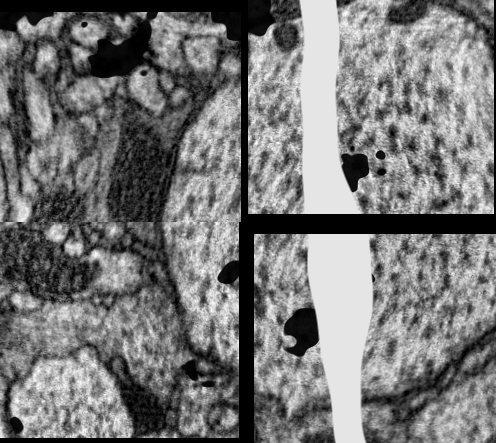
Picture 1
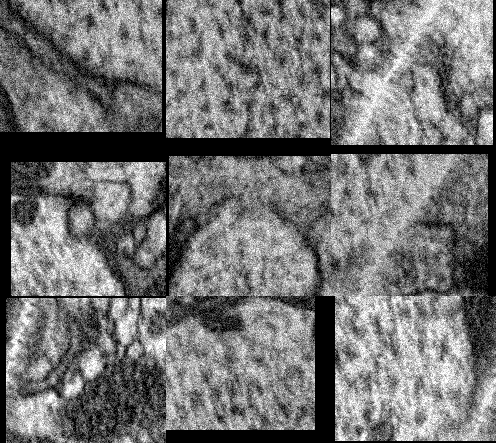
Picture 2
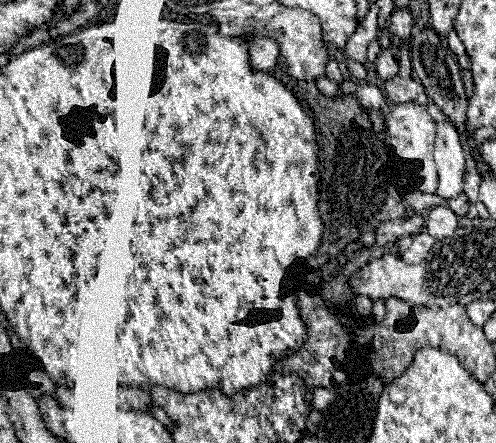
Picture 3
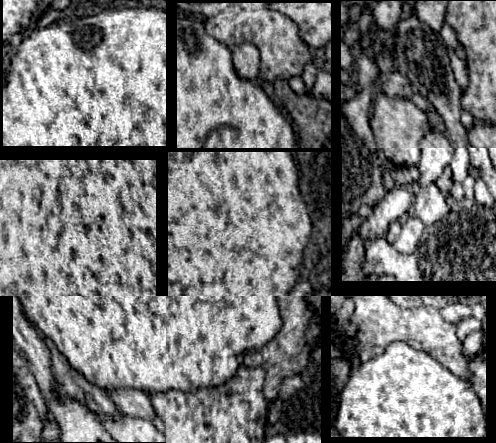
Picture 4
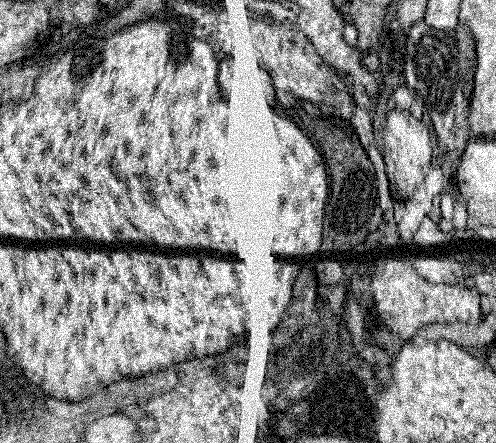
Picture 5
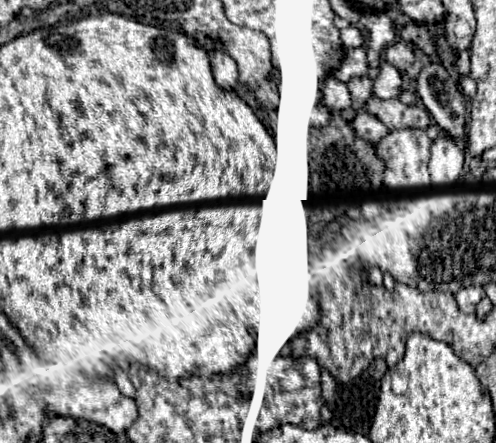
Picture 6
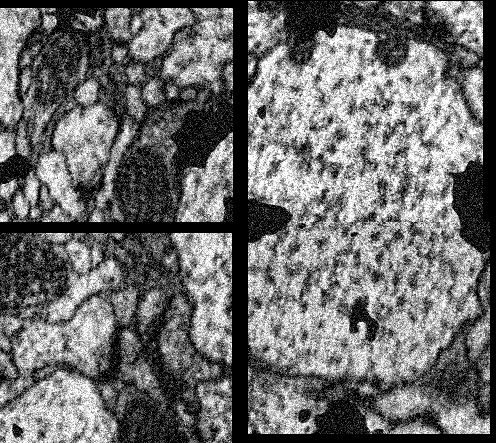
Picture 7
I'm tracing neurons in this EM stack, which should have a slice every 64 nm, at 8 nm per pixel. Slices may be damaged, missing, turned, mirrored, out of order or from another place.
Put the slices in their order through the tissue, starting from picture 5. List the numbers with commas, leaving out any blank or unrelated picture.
5, 7, 4, 3, 6, 2, 1

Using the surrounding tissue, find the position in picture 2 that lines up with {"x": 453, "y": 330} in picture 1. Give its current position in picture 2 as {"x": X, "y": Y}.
{"x": 64, "y": 19}

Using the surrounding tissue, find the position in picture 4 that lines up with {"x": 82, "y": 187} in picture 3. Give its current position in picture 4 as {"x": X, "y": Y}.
{"x": 75, "y": 187}

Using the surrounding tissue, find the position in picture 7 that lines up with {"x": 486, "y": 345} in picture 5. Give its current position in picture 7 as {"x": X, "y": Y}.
{"x": 9, "y": 381}

